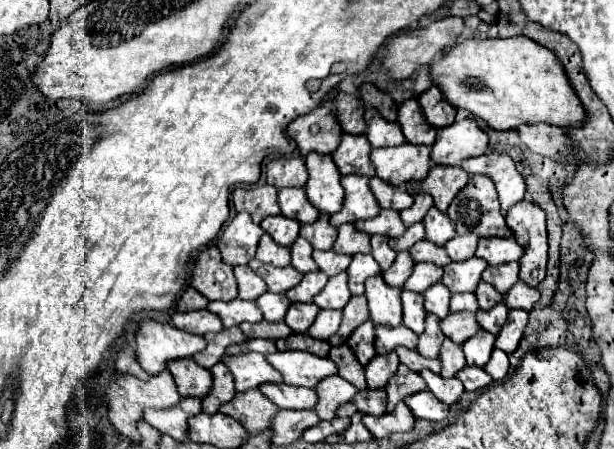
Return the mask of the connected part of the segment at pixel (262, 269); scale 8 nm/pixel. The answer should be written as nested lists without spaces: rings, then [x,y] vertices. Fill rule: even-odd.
[[[252,259],[248,265],[252,267],[254,273],[258,273],[266,281],[268,291],[272,291],[272,293],[286,293],[288,289],[298,285],[302,281],[302,277],[304,277],[292,265],[280,269],[280,267],[274,267],[274,265],[266,265],[266,263],[258,261],[258,259]]]

